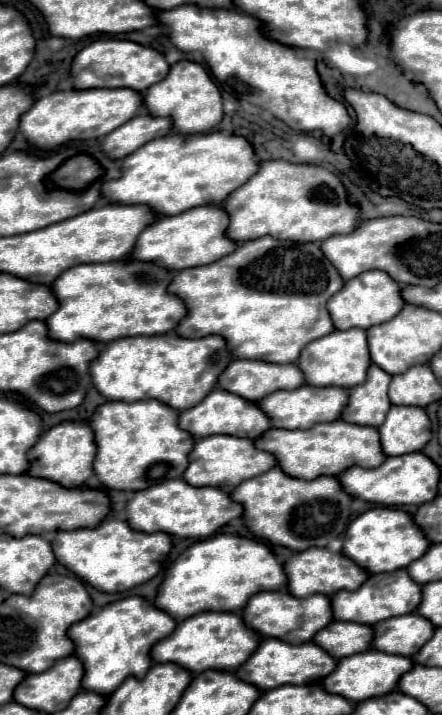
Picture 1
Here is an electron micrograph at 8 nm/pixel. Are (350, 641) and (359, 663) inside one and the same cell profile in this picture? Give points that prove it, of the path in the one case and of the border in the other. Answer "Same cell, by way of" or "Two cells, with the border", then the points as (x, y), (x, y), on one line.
Two cells, with the border (337, 660), (341, 660), (343, 657), (346, 656), (353, 656), (355, 653), (367, 652), (372, 648)

